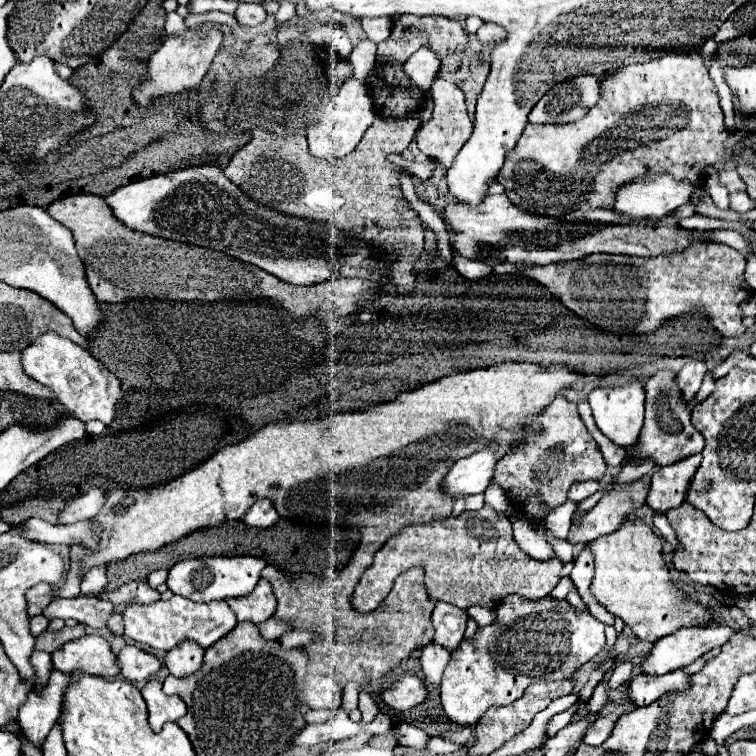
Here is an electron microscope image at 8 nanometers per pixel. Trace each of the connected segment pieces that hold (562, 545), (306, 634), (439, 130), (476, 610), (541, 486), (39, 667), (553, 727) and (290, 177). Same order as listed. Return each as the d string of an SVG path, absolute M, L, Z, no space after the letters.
M545 530L550 544L555 550L556 556L563 562L569 562L573 560L573 546L566 542L556 539L549 530Z
M289 630L289 632L285 632L279 638L279 642L283 646L287 646L287 648L291 648L291 646L305 646L305 644L309 644L313 640L315 640L315 634L309 632L309 630Z
M437 78L431 88L433 88L433 116L431 116L431 120L421 124L421 128L419 128L417 136L415 136L415 142L421 144L419 150L423 154L427 154L429 158L439 160L445 166L451 166L455 156L459 154L461 146L469 140L471 118L467 114L465 96L455 84L451 84L451 82L443 80L443 78Z
M471 606L467 612L469 612L469 616L477 622L479 628L493 624L495 618L497 618L497 616L495 616L495 610L489 610L489 608L483 608L483 606Z
M557 396L549 404L549 410L545 410L543 416L539 416L537 420L541 422L543 430L533 432L531 428L525 428L527 440L497 462L491 484L501 486L505 494L513 500L511 504L515 508L523 510L529 496L539 496L545 502L547 512L551 512L553 508L561 506L567 500L567 490L575 482L587 480L601 482L601 478L607 472L607 464L597 442L587 432L579 416L577 404L569 402L565 396Z
M35 650L33 656L31 656L31 664L33 664L35 672L37 672L37 678L39 678L41 686L45 686L45 682L49 678L49 672L51 672L51 654Z
M573 704L571 708L567 708L565 712L561 712L561 714L555 714L549 722L547 722L547 730L545 730L545 734L551 738L551 736L555 736L563 726L567 726L569 724L569 720L571 720L571 716L577 712L577 704Z
M377 116L357 148L345 158L335 160L311 156L305 136L277 136L255 128L249 134L249 142L233 154L225 174L243 188L251 200L277 208L279 212L331 222L339 230L349 230L349 234L365 240L371 238L381 250L387 248L385 252L393 262L391 284L397 286L397 294L409 294L415 282L413 272L421 256L420 249L424 251L425 228L401 192L401 174L405 168L389 162L387 156L403 154L417 128L417 116L409 120L385 120L385 116Z

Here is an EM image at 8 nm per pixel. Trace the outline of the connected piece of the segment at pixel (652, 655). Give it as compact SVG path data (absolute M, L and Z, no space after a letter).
M713 624L707 628L681 628L681 630L665 636L653 644L649 654L641 660L641 672L647 676L661 676L661 674L685 668L691 662L695 662L699 656L709 652L711 648L723 646L729 640L729 636L733 636L733 630L723 624Z

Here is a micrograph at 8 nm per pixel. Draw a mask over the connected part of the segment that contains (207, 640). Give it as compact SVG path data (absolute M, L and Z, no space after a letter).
M173 596L167 602L159 600L157 604L149 604L145 608L133 604L123 610L125 636L129 636L135 642L151 646L153 650L163 650L163 652L169 652L173 646L177 646L183 640L193 640L201 648L207 650L219 638L223 638L227 632L231 632L235 624L237 624L237 618L224 600L211 601L209 604L197 604L193 600Z

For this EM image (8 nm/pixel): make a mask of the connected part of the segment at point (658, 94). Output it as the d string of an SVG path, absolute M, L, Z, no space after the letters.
M697 52L671 54L643 64L629 64L615 76L601 82L599 102L573 124L527 124L513 152L507 154L497 182L505 186L509 200L527 214L565 216L571 210L611 208L617 190L635 180L645 180L649 172L671 174L677 182L687 180L695 188L705 184L705 166L723 164L727 132L717 88Z

